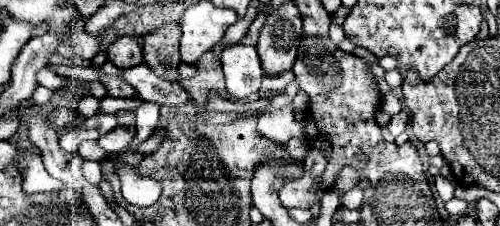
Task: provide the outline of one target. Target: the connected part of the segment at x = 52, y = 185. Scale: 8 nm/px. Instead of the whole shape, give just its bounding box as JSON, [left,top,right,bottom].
[23,155,59,193]

